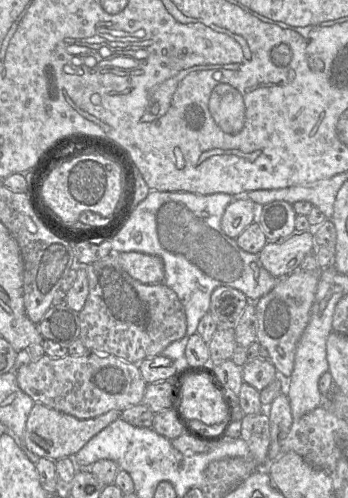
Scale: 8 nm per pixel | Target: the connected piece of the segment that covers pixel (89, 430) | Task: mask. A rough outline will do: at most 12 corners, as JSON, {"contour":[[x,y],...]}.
{"contour":[[35,402],[24,442],[40,458],[74,457],[119,418],[78,419]]}

